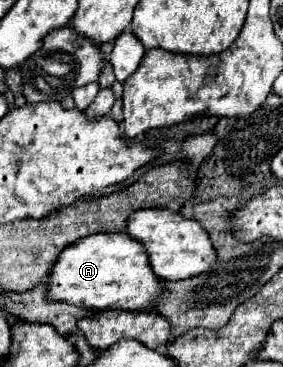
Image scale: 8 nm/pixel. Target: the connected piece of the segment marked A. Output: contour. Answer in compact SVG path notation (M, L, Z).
M126 232L80 238L68 250L60 252L48 274L46 300L50 302L66 302L94 310L150 310L164 296L166 292L162 290L162 282L152 274L144 246L128 238Z

